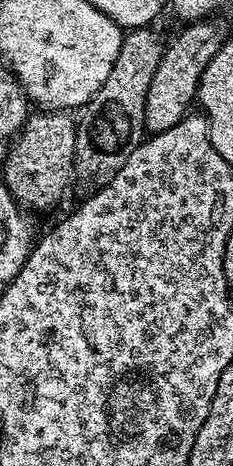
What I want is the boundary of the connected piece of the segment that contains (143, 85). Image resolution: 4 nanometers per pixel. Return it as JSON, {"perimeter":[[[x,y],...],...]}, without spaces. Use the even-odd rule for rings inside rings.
{"perimeter":[[[151,26],[134,27],[125,34],[122,49],[118,49],[118,57],[110,69],[110,77],[102,81],[102,89],[94,93],[89,103],[85,103],[78,115],[76,123],[76,170],[75,178],[80,179],[88,189],[99,189],[108,184],[126,165],[130,153],[138,149],[138,145],[146,138],[144,114],[146,113],[146,92],[150,89],[150,80],[154,77],[158,65],[164,56],[165,40],[160,40],[160,35]]]}

